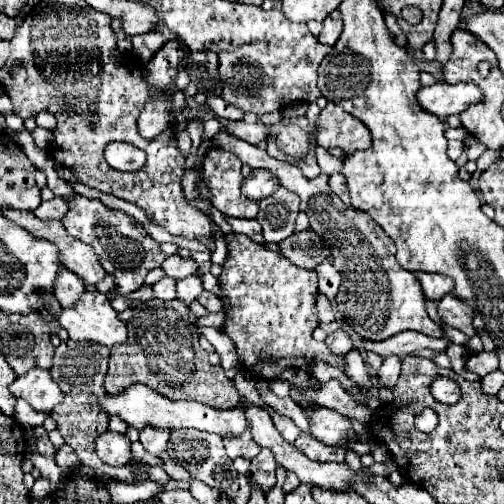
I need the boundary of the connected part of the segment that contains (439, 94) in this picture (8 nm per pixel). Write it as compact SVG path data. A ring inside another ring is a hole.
M437 82L433 86L423 86L417 92L417 100L421 108L439 116L441 120L453 114L461 114L471 104L483 102L483 98L485 98L483 92L473 82L459 82L459 84Z

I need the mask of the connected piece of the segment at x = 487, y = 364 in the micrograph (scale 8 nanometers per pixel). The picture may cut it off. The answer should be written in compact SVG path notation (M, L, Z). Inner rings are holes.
M479 352L479 354L471 354L467 358L467 364L465 364L467 370L479 374L481 378L487 376L489 372L495 372L499 368L499 358L495 352Z

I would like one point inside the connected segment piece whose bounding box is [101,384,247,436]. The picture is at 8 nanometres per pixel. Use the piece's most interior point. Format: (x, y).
(140, 405)

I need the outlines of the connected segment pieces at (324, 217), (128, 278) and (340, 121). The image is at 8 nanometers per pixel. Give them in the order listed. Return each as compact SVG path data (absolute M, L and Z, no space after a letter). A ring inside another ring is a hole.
M219 132L213 138L213 144L229 152L235 152L241 158L241 162L249 164L251 168L271 170L281 186L299 194L301 210L309 216L311 228L315 232L321 232L321 238L333 252L333 266L341 274L339 294L335 298L339 314L363 340L379 342L405 330L421 332L431 338L443 336L441 328L427 314L425 296L419 280L413 272L407 272L397 264L395 242L385 234L385 230L379 224L375 224L375 220L369 220L369 214L345 206L341 198L333 194L333 190L329 188L327 174L319 174L317 178L305 178L297 166L275 160L265 150L249 142L237 140L227 132Z
M71 194L65 200L69 204L69 210L63 218L67 232L73 238L93 246L103 270L115 278L115 290L109 292L109 298L139 290L145 282L147 272L163 264L165 254L161 252L159 242L155 242L133 216L127 216L119 210L111 210L97 198L85 198L85 196Z
M329 102L321 110L315 126L315 140L327 150L341 148L345 154L353 154L357 150L371 148L371 136L367 126L333 102Z

